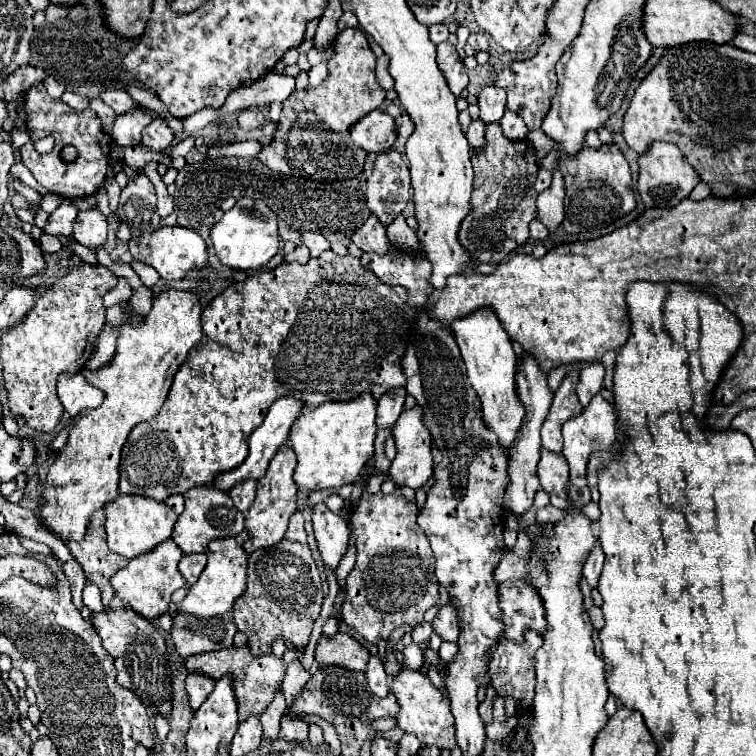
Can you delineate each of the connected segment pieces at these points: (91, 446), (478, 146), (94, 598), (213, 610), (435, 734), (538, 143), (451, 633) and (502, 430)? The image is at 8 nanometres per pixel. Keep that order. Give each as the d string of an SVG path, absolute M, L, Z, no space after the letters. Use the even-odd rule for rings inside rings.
M162 291L142 323L120 327L114 359L98 371L82 371L92 385L106 393L106 399L100 407L80 411L72 419L68 443L48 469L46 503L40 507L40 519L60 539L84 539L90 515L118 497L122 445L132 427L152 419L166 401L176 371L202 339L200 313L202 305L196 291ZM144 333L150 333L150 339Z
M480 119L472 121L468 131L466 131L466 139L470 145L470 153L480 153L484 149L484 123L480 123Z
M86 581L82 597L84 597L84 605L86 605L90 611L104 611L104 607L102 607L102 603L100 603L100 589L98 589L94 583Z
M244 531L238 537L226 537L226 539L214 539L208 545L208 565L202 571L200 579L188 589L188 595L184 601L178 603L178 611L196 615L196 617L214 617L224 615L232 609L234 601L244 595L246 591L246 565L248 555L242 547L242 543L248 539L248 533Z
M402 669L394 681L390 691L396 695L400 711L396 713L396 725L404 733L414 733L422 745L436 745L438 749L454 749L456 737L454 737L454 717L450 711L448 697L440 693L430 679L422 671Z
M532 131L532 135L528 135L528 139L538 149L546 149L546 151L552 149L552 143L548 143L548 137L542 131Z
M446 603L446 605L440 607L436 619L432 621L432 629L434 629L434 633L440 635L442 641L456 643L456 639L458 639L458 623L456 623L456 609L452 607L452 603Z
M482 307L478 311L472 311L466 317L456 319L450 329L454 331L456 343L462 351L468 379L482 401L482 413L484 413L486 425L498 435L498 439L504 447L510 447L512 439L516 437L516 433L520 429L520 423L524 417L524 407L520 407L520 401L516 395L516 385L514 385L516 355L514 355L508 333L504 331L500 319L496 317L496 313L490 307Z

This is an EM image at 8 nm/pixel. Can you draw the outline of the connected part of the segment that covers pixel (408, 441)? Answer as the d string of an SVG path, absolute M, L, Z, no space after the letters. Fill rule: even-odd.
M416 405L412 409L404 409L392 429L392 437L396 441L396 457L390 467L390 477L398 487L420 489L432 477L432 451L430 451L432 435L428 431L428 427L424 425L422 415L424 415L424 411L420 405Z

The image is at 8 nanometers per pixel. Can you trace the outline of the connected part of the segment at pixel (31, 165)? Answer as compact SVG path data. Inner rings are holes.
M38 83L38 85L34 85L26 91L24 113L28 117L26 129L32 137L32 141L28 141L20 149L20 155L22 155L22 163L32 171L34 179L42 187L46 187L50 193L54 193L58 197L64 197L64 199L78 199L78 197L94 195L106 179L110 151L112 151L112 137L104 133L98 115L92 109L76 111L76 109L68 107L62 99L52 99L44 91L42 83ZM48 135L54 137L54 149L46 155L36 153L34 141L44 139ZM66 145L74 145L78 149L78 159L74 163L68 163L68 165L60 159L60 151Z

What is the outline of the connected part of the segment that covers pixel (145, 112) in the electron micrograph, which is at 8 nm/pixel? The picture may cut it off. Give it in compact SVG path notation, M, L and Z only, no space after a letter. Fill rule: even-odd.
M140 107L140 111L132 111L132 115L118 115L112 129L112 137L116 145L120 147L140 145L140 133L146 127L148 119L152 119L152 115L156 113L144 107Z

